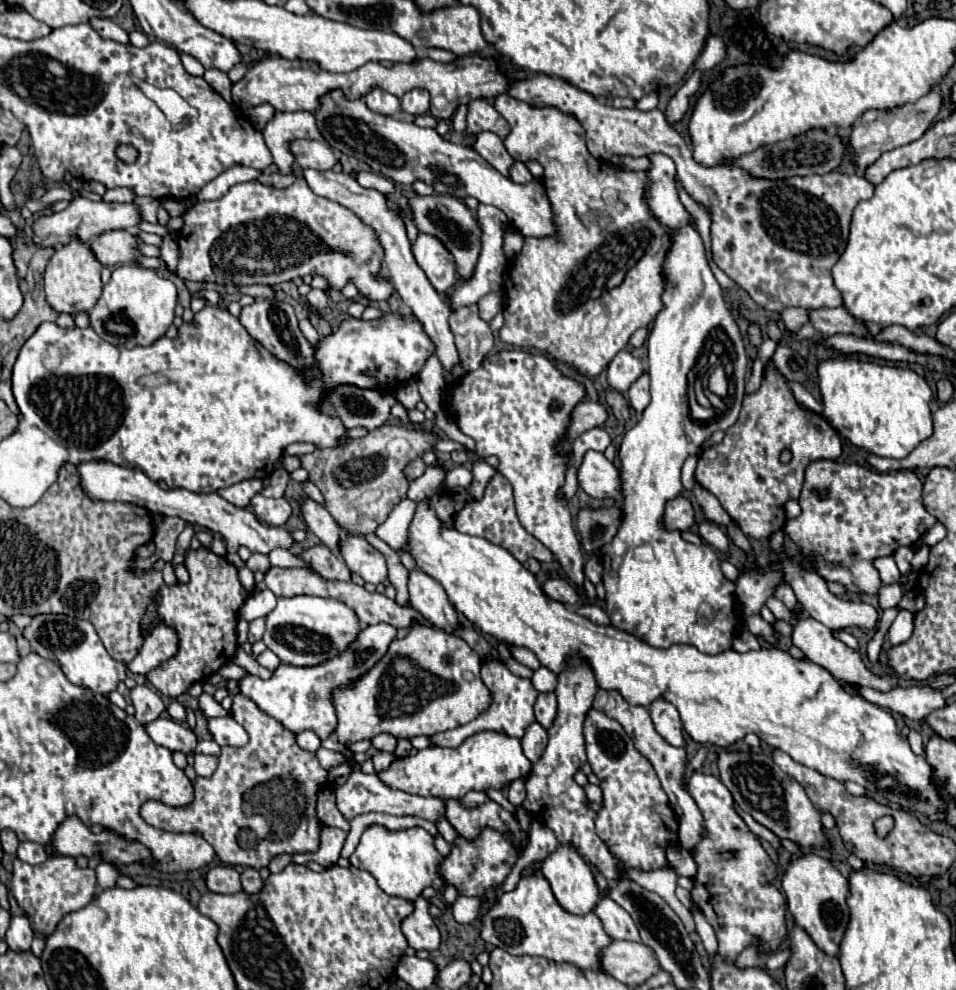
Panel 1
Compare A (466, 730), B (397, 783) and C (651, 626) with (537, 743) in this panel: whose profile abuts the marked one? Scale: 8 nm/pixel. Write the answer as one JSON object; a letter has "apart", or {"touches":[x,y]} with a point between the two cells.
{"A":{"touches":[527,728]},"B":{"touches":[524,753]},"C":"apart"}

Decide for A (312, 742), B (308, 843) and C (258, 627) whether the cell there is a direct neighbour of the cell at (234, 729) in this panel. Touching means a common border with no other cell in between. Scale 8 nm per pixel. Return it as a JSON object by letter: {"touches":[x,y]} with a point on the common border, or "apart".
{"A":"apart","B":{"touches":[244,729]},"C":"apart"}

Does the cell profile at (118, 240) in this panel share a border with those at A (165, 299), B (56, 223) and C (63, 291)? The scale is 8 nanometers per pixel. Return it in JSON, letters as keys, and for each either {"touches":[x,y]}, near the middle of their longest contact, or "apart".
{"A":{"touches":[124,263]},"B":{"touches":[109,231]},"C":{"touches":[94,256]}}

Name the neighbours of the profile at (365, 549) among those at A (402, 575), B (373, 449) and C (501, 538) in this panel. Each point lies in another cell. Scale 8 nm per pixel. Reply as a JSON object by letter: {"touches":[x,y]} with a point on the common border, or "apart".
{"A":{"touches":[380,553]},"B":{"touches":[354,533]},"C":"apart"}

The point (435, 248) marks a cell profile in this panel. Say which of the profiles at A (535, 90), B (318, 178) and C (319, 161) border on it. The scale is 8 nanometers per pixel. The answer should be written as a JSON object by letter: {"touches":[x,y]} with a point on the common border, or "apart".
{"A":"apart","B":{"touches":[424,272]},"C":"apart"}

